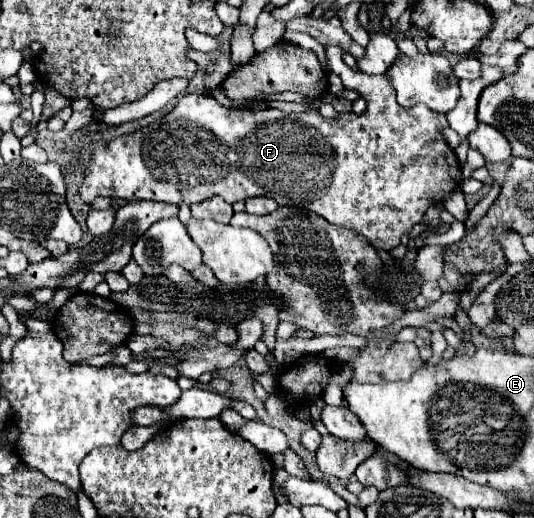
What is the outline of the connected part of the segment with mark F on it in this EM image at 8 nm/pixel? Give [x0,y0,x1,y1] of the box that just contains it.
[79,47,463,251]

